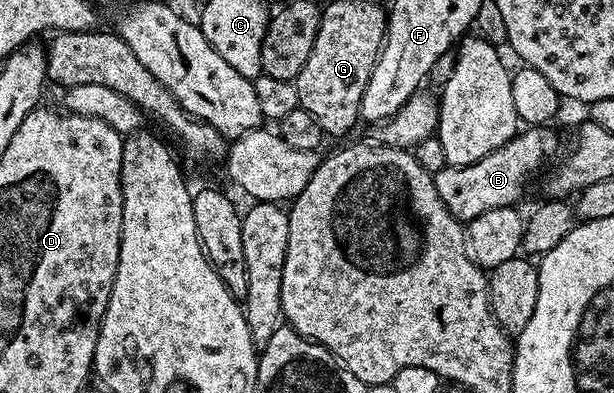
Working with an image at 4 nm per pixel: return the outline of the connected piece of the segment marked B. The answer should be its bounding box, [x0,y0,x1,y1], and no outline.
[433,124,559,224]

